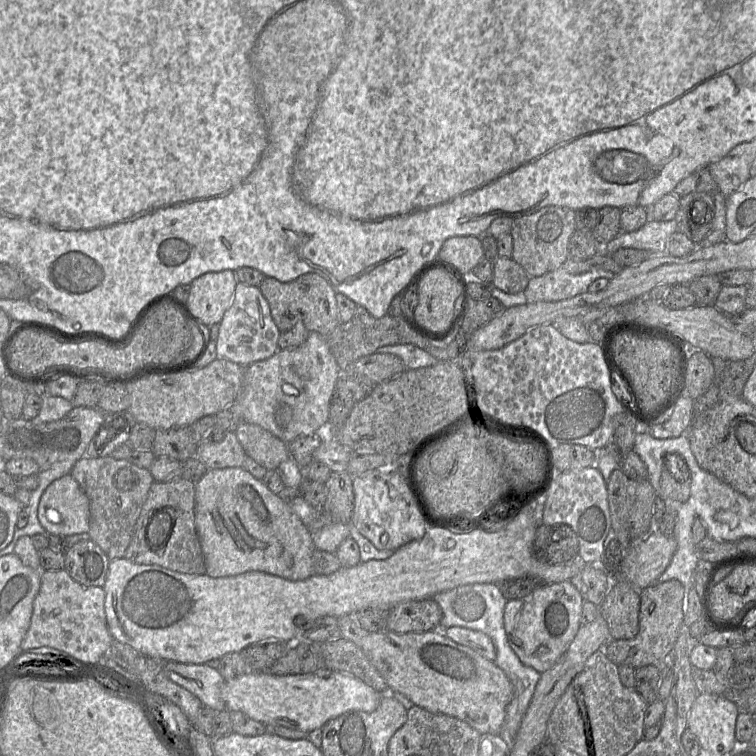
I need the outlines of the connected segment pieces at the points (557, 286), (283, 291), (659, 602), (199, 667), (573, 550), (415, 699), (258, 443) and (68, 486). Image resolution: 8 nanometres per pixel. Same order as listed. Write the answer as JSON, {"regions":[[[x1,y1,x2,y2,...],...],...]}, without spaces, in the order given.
{"regions":[[[562,267,538,277,530,277,524,290,527,302,560,301,584,293,597,278,614,277,614,273,605,269,596,269,580,274,571,274]],[[307,273,291,282,265,277,259,289,267,300,271,316,281,332,295,326,304,326,309,332,328,336,340,324,336,292,327,279,319,274]],[[671,579,657,582,640,591,639,630,631,639,610,640,603,650,607,658,617,666,631,666,635,669,646,666,661,666,674,648,683,626,686,609,686,590,683,584]],[[166,662,166,674,171,681,187,689,216,712,226,709,221,697,224,678,215,668,207,664,184,664]],[[541,525,534,539,534,557,549,565,564,564,578,558,576,533,567,525]],[[352,616,338,617,338,627,340,630,339,637,352,641,364,652,365,656,369,659,369,661,374,665,374,667,377,669,377,671,385,680,386,684,388,685,388,690,394,690,403,694,415,706,421,707,431,713,444,714,462,720,468,723,476,731,478,731,480,735,485,735,485,734,498,735,504,723,506,707,509,704,510,700,512,699,512,684,505,675,505,673,500,668,498,668,494,662,486,660,477,652,468,647,455,643,454,641,449,639,443,633,443,631,440,630,431,630,427,632,411,632,405,634,398,634,389,630,369,632,362,629,358,625,357,621,352,619,353,619]],[[242,421,235,434,246,455,267,470,276,470,290,458,288,444,258,425]],[[70,474,62,476,42,494,37,516,47,535,88,533,89,498]]]}

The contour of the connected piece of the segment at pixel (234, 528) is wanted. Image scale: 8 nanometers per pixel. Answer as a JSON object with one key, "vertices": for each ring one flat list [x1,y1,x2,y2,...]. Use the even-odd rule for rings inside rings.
{"vertices":[[243,467,208,469,195,483,195,527,210,577,260,571,298,581,314,574,313,533,288,503]]}

